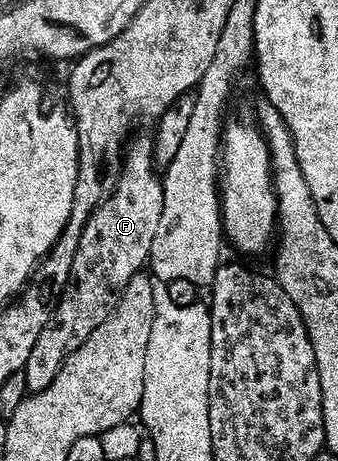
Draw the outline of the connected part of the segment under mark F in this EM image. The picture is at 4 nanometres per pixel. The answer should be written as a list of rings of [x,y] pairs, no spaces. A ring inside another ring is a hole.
[[[139,132],[130,139],[125,151],[123,175],[117,188],[85,224],[81,248],[77,248],[77,260],[73,262],[73,272],[63,299],[45,332],[41,332],[41,340],[37,340],[37,348],[33,348],[29,356],[29,364],[25,364],[23,375],[31,394],[45,392],[81,344],[85,344],[105,320],[115,315],[125,288],[129,288],[129,280],[144,273],[151,261],[161,212],[165,212],[165,192],[155,161],[155,140],[150,133]]]

